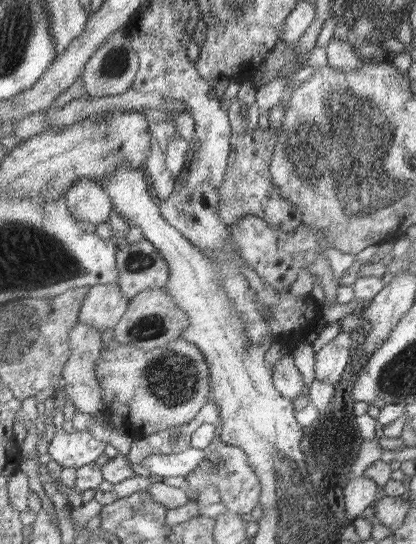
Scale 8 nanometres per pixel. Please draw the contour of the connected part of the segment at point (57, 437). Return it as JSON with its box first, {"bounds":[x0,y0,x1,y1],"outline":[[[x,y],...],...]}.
{"bounds":[48,429,106,470],"outline":[[[56,429],[50,441],[48,453],[62,467],[75,470],[92,463],[106,451],[106,442],[100,441],[89,431],[67,433]]]}

